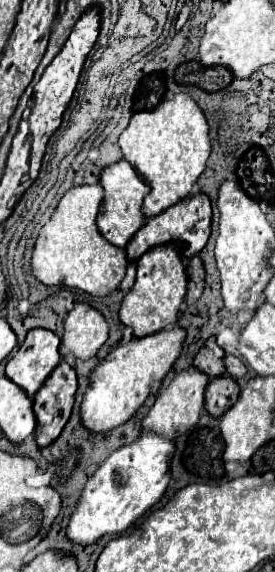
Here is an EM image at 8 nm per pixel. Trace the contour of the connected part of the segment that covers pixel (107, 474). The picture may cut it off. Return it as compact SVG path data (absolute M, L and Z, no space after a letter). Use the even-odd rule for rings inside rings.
M142 433L138 441L116 449L88 479L76 511L66 527L66 537L76 545L92 545L104 535L120 535L154 507L170 483L170 459L174 443L166 437Z

